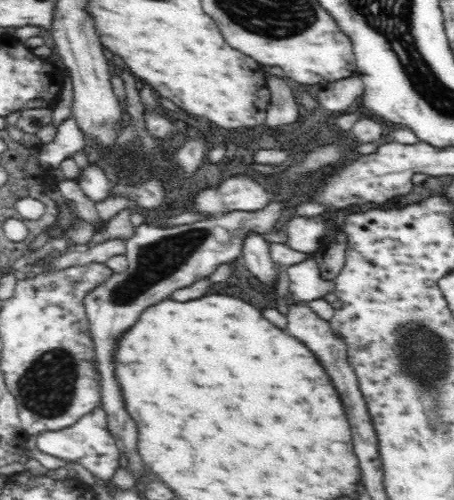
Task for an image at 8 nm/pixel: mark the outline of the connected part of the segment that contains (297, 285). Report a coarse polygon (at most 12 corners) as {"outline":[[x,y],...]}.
{"outline":[[313,257],[288,267],[290,293],[312,302],[333,292]]}

